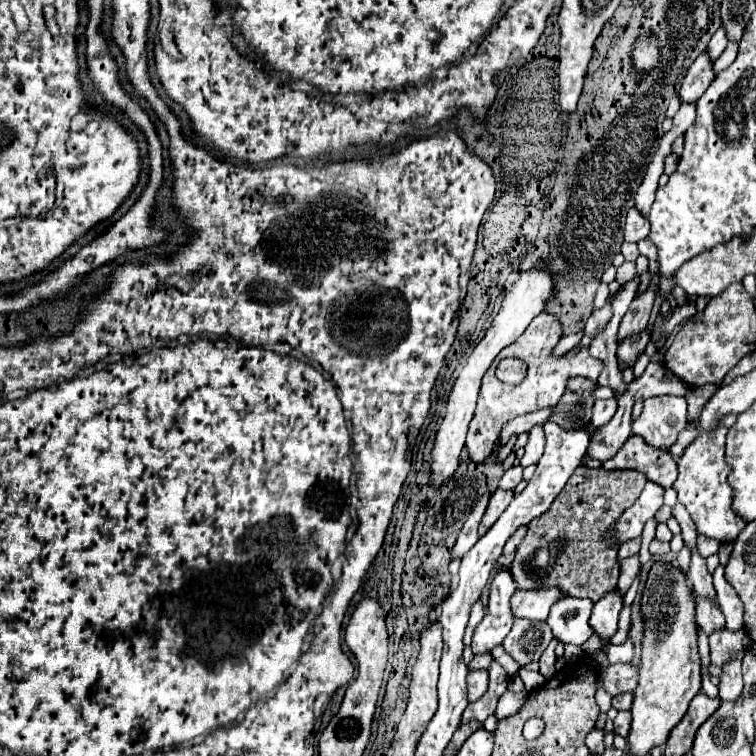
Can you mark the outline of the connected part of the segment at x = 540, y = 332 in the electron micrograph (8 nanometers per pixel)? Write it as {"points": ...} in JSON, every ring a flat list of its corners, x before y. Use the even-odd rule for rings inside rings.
{"points":[[543,312,543,314,533,318,533,322,519,336,519,340,515,340,511,346,503,348,501,354,495,358,495,362,491,364,491,368,483,376,483,384,481,384,481,392,479,392,479,400,477,400,477,410,475,410,475,416,473,416,473,420,469,424,469,432,467,432,467,444,465,446,467,446,469,456,471,456,473,462,483,462,491,454,493,444,499,438,501,428,509,420,513,420,513,418,517,418,521,414,527,414,527,412,535,412,535,410,559,404,563,392,567,390,569,378,583,376,583,378,589,378,591,382,597,382,597,376,603,370,603,362,591,358,587,348,577,352,575,356,553,358,553,348,558,344,562,336,563,330,559,320,555,320,555,316],[507,356,521,358,529,366,525,380,521,384,517,384,517,386,503,384,495,376,495,370,497,370,499,362,503,358,507,358]]}

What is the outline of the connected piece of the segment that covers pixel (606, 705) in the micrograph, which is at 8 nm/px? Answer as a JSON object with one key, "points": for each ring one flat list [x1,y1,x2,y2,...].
{"points":[[601,678,597,680,597,694,595,694,595,700,597,700,597,706,601,712,607,712,611,708,611,696,601,688]]}

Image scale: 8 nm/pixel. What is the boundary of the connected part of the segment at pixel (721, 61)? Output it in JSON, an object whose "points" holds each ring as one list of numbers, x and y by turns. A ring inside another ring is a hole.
{"points":[[727,44,727,48,725,48,725,52,713,62,713,72,715,74,719,74,719,72,723,72,725,68,729,68,731,66,731,62,735,60,735,56,737,56,737,50,735,48,731,48,731,44]]}

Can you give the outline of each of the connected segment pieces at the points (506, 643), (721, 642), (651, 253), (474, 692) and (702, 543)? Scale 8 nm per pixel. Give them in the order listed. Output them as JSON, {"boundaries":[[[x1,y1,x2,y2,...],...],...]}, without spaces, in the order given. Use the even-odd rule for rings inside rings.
{"boundaries":[[[515,618,511,632,503,640,503,648,523,666,527,662,537,662,551,638,553,634,545,620]],[[727,628,713,632,709,636,711,662,716,666,722,666,730,662,737,651,743,649,744,634,746,634,744,630,731,632]],[[648,237,640,240,637,243,637,247,641,255,649,258,649,272,653,272,654,274,660,274,658,250,656,246,651,242,651,240,649,240]],[[471,670,467,676,469,700,475,702,487,692,487,670]],[[699,534,699,538,697,538,697,552,699,552,703,558,715,554,717,550,719,550,719,542,717,542,717,540,711,540,711,538]]]}

